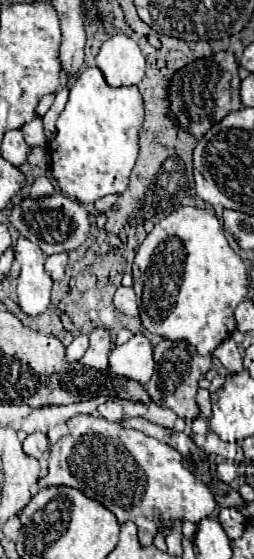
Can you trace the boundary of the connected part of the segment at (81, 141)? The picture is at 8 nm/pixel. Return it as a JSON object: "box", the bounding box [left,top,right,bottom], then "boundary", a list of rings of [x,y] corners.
{"box":[49,67,145,203],"boundary":[[[87,67],[69,89],[69,101],[59,115],[59,129],[49,141],[51,173],[61,191],[81,203],[127,189],[129,173],[139,153],[139,131],[145,109],[139,87],[107,85],[99,67]]]}

